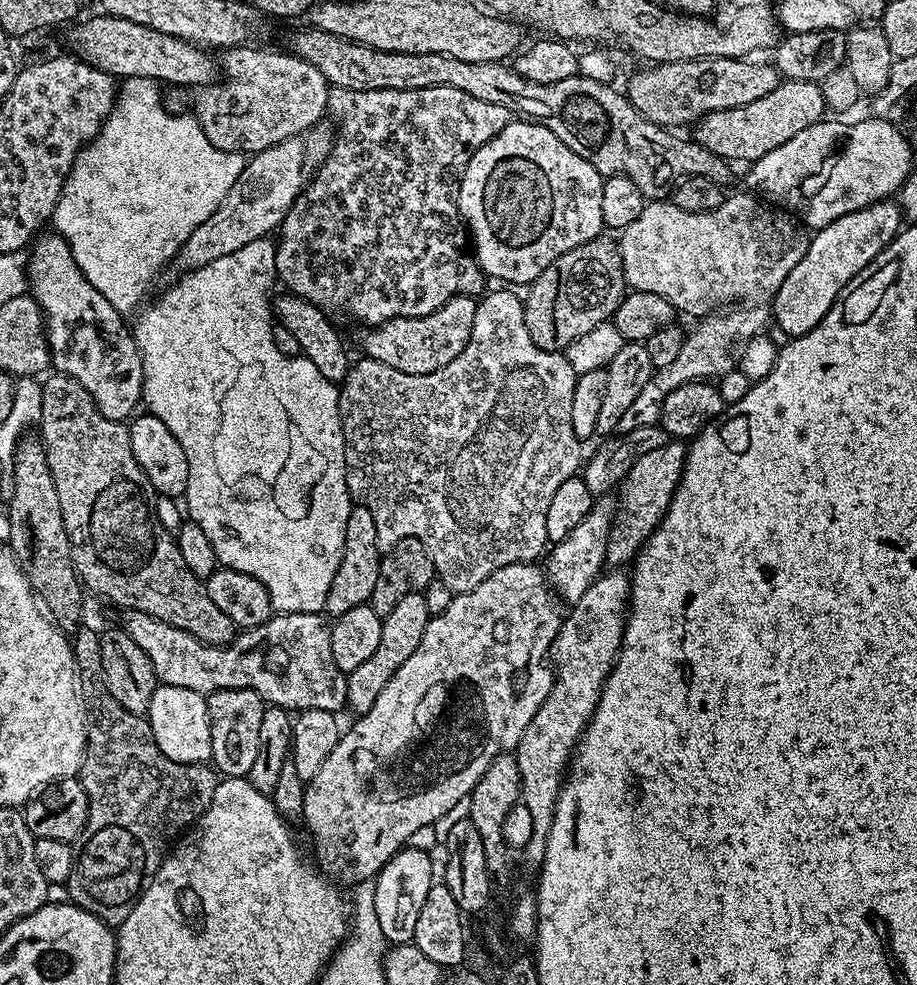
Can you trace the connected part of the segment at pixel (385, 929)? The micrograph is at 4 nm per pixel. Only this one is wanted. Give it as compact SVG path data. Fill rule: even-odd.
M406 846L384 864L375 877L376 913L378 923L387 943L391 945L411 943L418 913L435 881L431 858L422 850Z

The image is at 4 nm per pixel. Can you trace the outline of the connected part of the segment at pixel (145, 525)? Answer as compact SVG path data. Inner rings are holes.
M59 374L49 375L48 378L48 381L45 379L41 383L42 410L38 423L38 429L40 429L38 439L44 445L46 462L50 468L50 474L54 478L54 486L58 492L58 506L62 506L62 522L68 535L70 554L76 567L76 575L80 577L80 583L91 595L93 592L94 595L101 596L102 599L109 600L112 604L117 604L117 609L133 608L134 610L142 610L142 614L150 614L150 618L158 618L170 626L178 626L178 630L186 630L190 634L194 634L194 638L198 638L207 644L231 644L238 632L236 625L230 618L226 618L226 614L222 614L222 610L218 610L218 606L214 606L214 601L210 599L205 581L199 580L194 574L190 574L190 569L186 567L186 562L178 550L173 533L167 532L162 526L162 522L158 522L154 493L146 474L142 474L142 466L138 466L138 462L134 458L130 438L128 437L128 428L121 421L111 420L103 416L94 402L94 398L90 398L87 390L74 378Z

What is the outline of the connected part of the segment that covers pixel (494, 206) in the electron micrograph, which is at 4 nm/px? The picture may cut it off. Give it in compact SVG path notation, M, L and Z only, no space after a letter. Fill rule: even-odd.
M527 118L513 119L500 133L494 138L490 138L490 142L486 142L478 149L470 158L470 162L466 166L463 176L460 178L460 214L463 223L466 225L467 231L470 233L470 240L476 243L474 247L474 255L476 263L484 272L485 277L496 280L505 280L505 285L516 286L512 284L531 285L540 274L560 255L566 254L567 251L574 250L578 245L590 242L594 237L601 235L605 231L604 219L602 218L602 186L605 177L600 175L598 170L594 170L594 166L590 166L590 162L586 162L586 158L578 158L578 154L574 154L574 150L570 150L570 146L566 146L566 142L562 142L562 138L558 138L558 134L554 134L545 124L535 123Z

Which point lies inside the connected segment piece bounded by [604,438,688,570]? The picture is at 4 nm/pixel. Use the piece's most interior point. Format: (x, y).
(646, 492)

